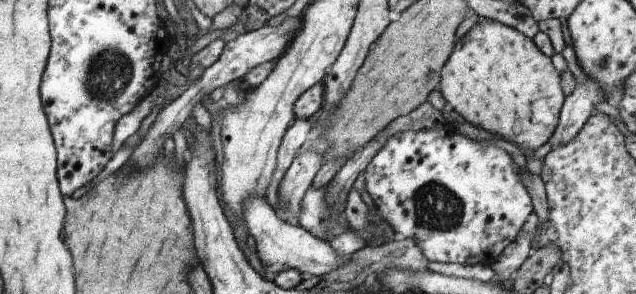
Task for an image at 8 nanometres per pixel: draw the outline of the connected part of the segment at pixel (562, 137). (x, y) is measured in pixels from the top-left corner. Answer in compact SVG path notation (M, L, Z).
M588 77L583 84L576 84L575 90L565 97L557 128L549 140L552 144L551 150L561 144L569 144L588 122L595 110L595 104L604 99L605 92L595 80Z

